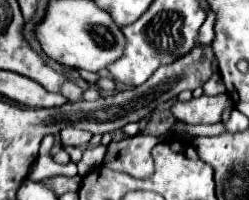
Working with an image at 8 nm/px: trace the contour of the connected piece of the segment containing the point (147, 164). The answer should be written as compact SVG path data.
M134 135L106 147L102 165L120 173L128 173L134 179L148 179L154 173L152 147L160 143L160 137L154 135Z

